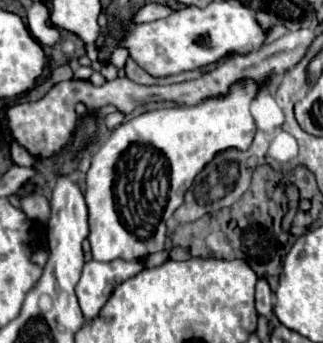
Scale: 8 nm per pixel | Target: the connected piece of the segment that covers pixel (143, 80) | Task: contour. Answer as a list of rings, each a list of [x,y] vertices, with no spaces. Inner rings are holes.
[[[128,59],[126,65],[124,65],[124,71],[126,71],[126,77],[134,83],[140,83],[140,85],[170,85],[170,83],[180,83],[180,81],[188,81],[188,79],[196,79],[200,77],[202,73],[218,67],[220,63],[214,63],[214,65],[208,65],[204,69],[196,69],[196,71],[188,71],[188,73],[180,73],[180,75],[174,75],[174,77],[162,77],[162,79],[154,79],[152,75],[148,75],[142,67],[138,67],[134,63],[134,59]]]

